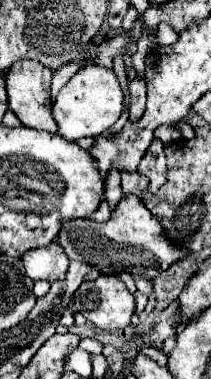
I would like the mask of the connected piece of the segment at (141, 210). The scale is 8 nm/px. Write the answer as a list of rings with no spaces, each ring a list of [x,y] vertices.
[[[135,195],[123,197],[107,223],[95,223],[87,219],[67,221],[59,231],[57,243],[65,249],[69,259],[85,261],[99,269],[123,269],[135,277],[139,275],[145,279],[155,279],[159,273],[163,273],[175,261],[187,255],[183,253],[183,249],[175,249],[175,245],[167,241],[167,235],[163,233],[159,219],[151,215],[151,211]]]

